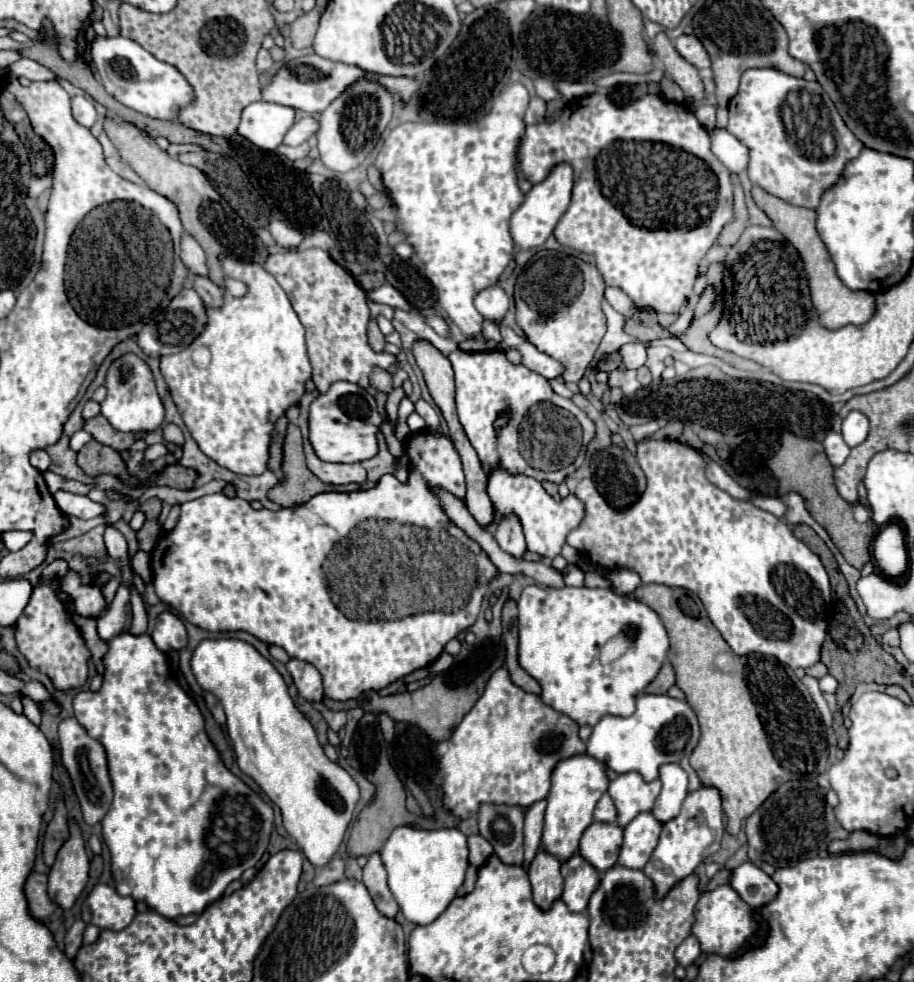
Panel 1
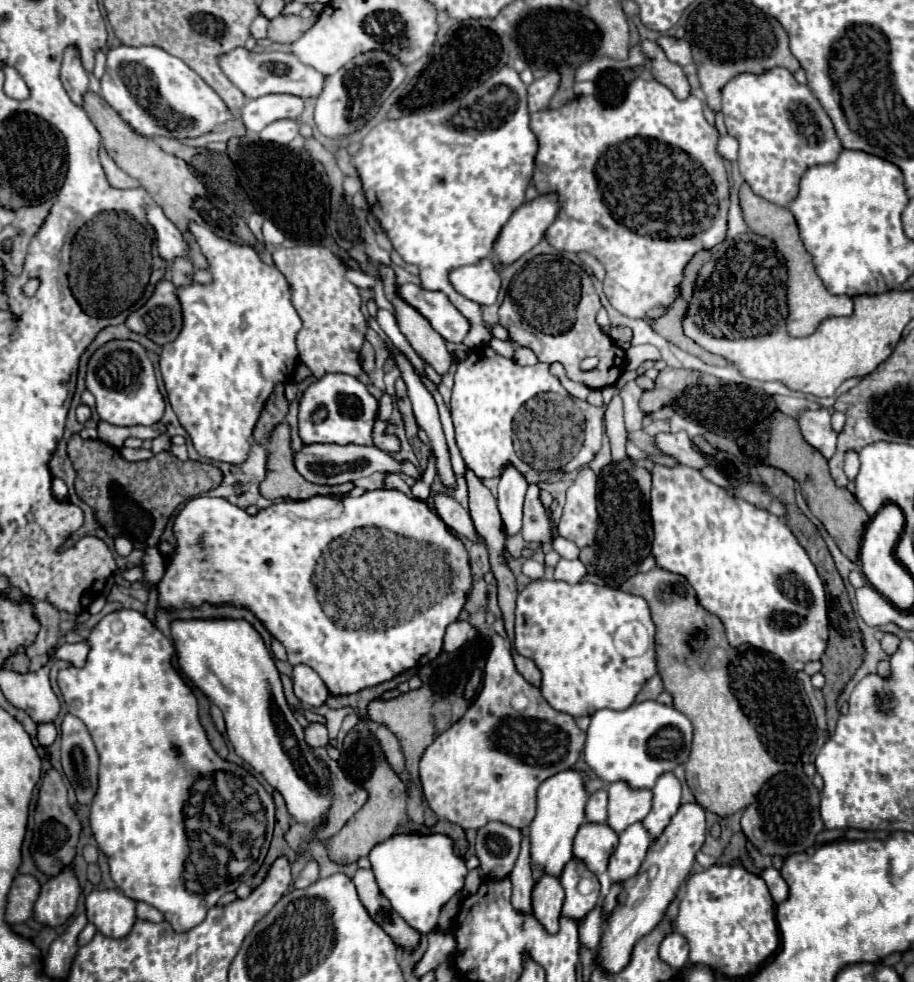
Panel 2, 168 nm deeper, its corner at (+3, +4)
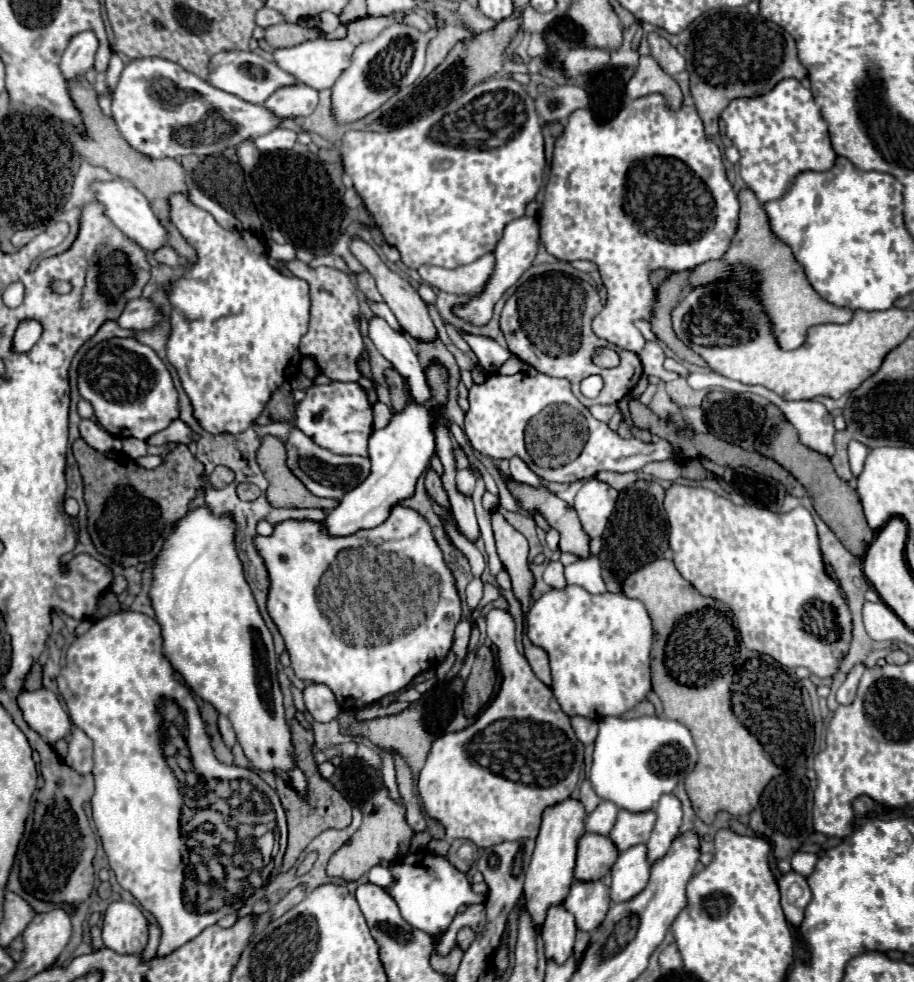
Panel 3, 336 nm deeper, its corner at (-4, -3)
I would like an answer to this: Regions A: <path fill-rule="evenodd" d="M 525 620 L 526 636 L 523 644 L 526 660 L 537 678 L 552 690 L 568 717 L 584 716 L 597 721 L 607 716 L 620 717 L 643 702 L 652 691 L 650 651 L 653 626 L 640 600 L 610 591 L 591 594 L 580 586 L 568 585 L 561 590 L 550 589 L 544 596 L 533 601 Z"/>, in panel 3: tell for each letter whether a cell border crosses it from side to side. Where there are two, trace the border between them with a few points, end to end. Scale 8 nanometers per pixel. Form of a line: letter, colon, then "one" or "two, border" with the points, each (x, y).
A: two, border (525, 636), (548, 654), (551, 677), (549, 687)

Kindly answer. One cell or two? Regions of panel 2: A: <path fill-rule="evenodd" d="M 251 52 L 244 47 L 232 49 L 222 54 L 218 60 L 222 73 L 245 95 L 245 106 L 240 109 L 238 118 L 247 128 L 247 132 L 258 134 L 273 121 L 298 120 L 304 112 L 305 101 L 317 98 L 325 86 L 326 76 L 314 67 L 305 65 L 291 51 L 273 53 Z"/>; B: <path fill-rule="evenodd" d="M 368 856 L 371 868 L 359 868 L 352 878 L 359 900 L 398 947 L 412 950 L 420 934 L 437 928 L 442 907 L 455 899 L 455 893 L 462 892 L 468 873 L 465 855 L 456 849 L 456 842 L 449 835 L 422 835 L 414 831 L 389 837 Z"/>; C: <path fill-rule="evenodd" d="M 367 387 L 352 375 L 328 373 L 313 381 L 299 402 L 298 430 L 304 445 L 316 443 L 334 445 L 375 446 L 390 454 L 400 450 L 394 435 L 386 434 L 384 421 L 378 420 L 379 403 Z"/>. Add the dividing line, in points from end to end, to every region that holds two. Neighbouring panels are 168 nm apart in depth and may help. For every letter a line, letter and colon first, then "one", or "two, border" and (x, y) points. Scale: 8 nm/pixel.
A: two, border (246, 100), (263, 94), (285, 93), (295, 94), (304, 101)
B: two, border (371, 867), (380, 892), (392, 908), (420, 933)
C: two, border (378, 420), (372, 427), (374, 445)

